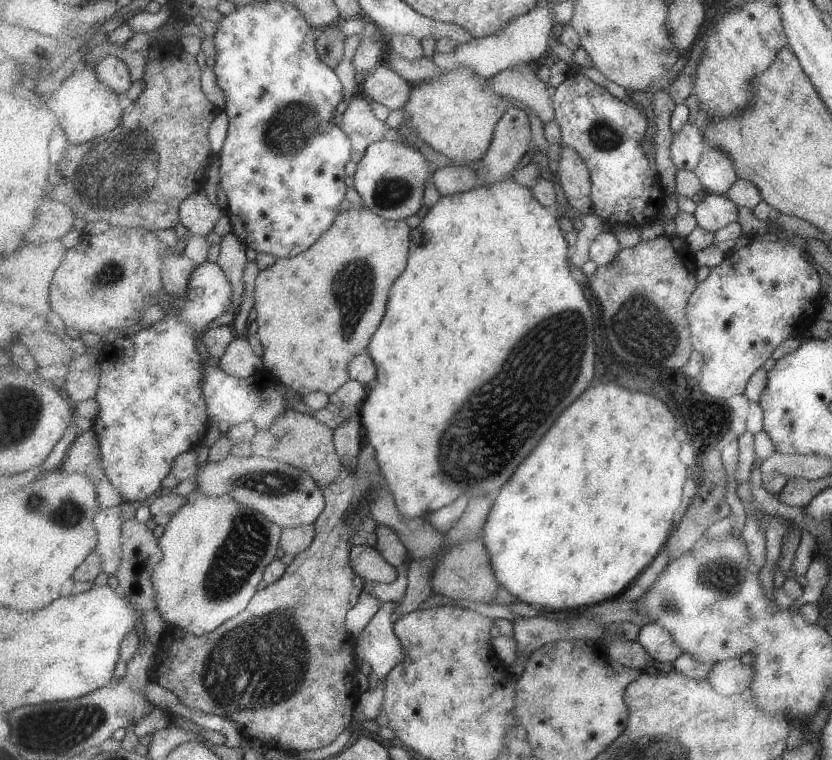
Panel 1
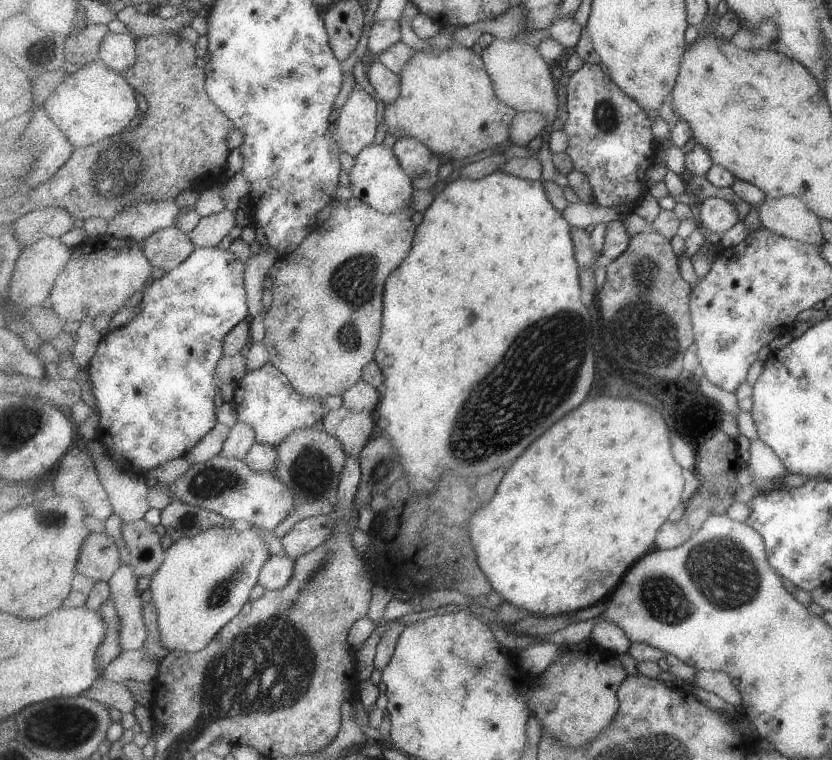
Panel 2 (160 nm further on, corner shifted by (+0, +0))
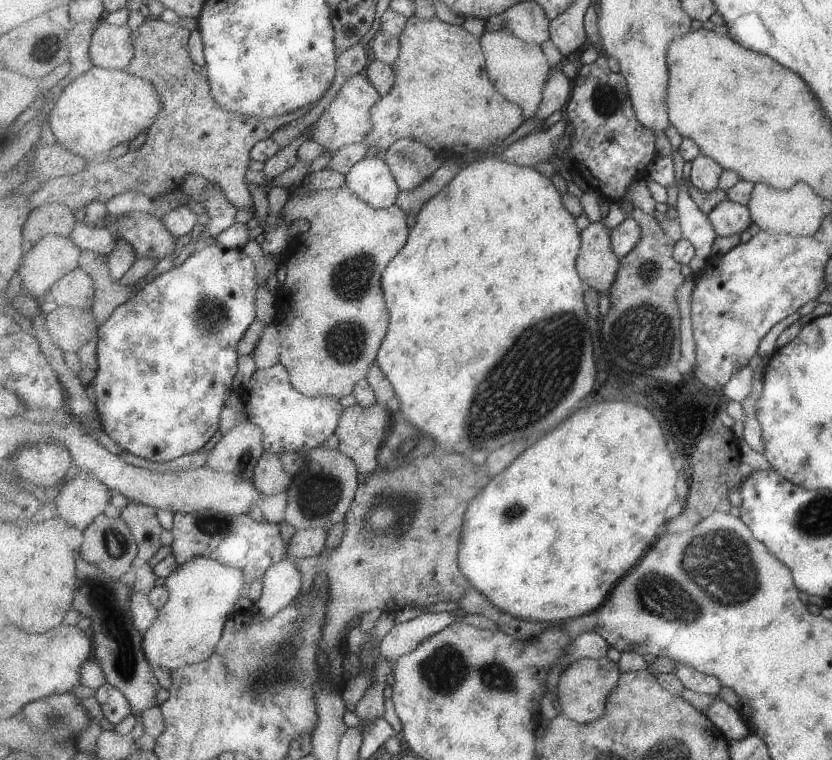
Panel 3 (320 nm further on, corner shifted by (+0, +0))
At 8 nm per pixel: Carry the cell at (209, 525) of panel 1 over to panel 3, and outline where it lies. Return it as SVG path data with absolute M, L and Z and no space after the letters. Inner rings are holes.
M198 557L187 564L177 566L165 580L165 586L170 590L169 600L159 610L157 620L144 635L144 651L153 667L160 667L168 671L195 663L202 663L214 654L218 642L222 639L227 621L237 611L235 604L245 594L245 572L235 567L224 565L207 557Z

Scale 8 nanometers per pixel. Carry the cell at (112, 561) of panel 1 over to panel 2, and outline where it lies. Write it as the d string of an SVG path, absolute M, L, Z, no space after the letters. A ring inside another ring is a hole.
M123 565L109 580L109 597L119 614L119 645L125 651L143 649L148 639L148 630L141 606L141 593L133 567Z

